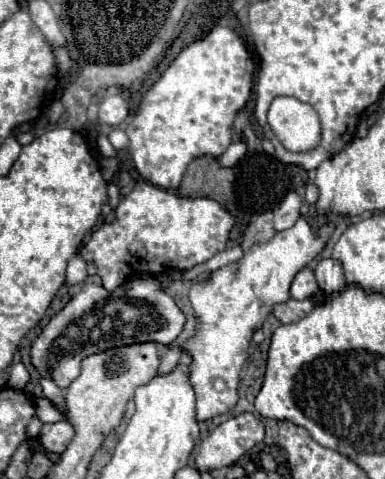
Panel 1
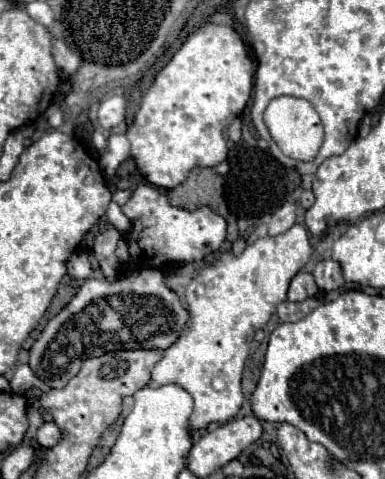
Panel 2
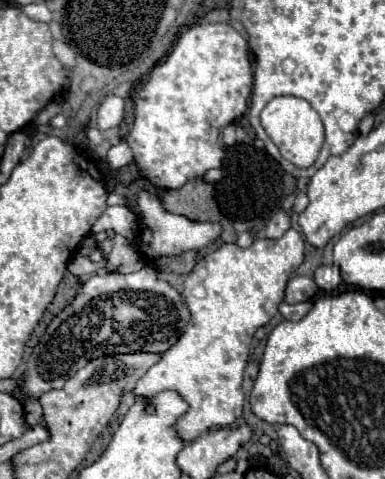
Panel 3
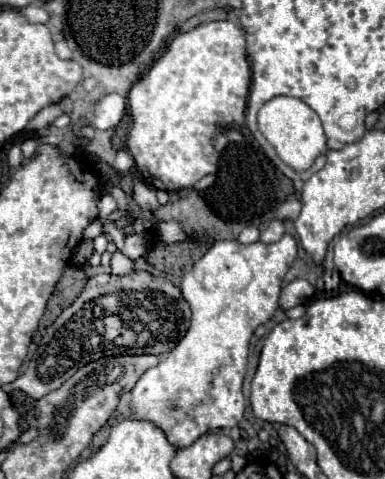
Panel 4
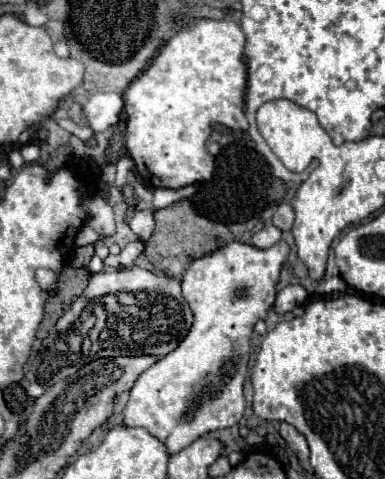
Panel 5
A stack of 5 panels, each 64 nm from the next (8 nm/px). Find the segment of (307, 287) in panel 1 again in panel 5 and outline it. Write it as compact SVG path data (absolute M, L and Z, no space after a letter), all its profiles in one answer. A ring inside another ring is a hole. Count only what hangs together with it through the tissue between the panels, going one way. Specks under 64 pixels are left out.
M286 286L284 290L278 292L272 310L276 314L286 314L292 312L296 306L304 306L306 300L308 300L308 292L302 286Z

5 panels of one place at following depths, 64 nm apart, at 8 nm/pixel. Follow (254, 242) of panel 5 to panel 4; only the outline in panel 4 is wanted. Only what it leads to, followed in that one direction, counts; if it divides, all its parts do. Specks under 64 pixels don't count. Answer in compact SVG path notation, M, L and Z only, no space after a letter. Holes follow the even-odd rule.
M272 220L262 232L260 232L260 242L264 244L272 244L272 242L278 242L280 238L284 236L284 224L278 222L278 220Z

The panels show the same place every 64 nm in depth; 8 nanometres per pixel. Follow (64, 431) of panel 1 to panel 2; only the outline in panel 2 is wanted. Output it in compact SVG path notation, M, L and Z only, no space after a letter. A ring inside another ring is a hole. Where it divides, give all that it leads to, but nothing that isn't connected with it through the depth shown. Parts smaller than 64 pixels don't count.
M44 422L44 424L36 430L34 438L30 438L30 446L50 448L52 444L56 444L56 442L60 440L60 436L62 436L62 432L60 432L60 428L56 428L56 424Z

